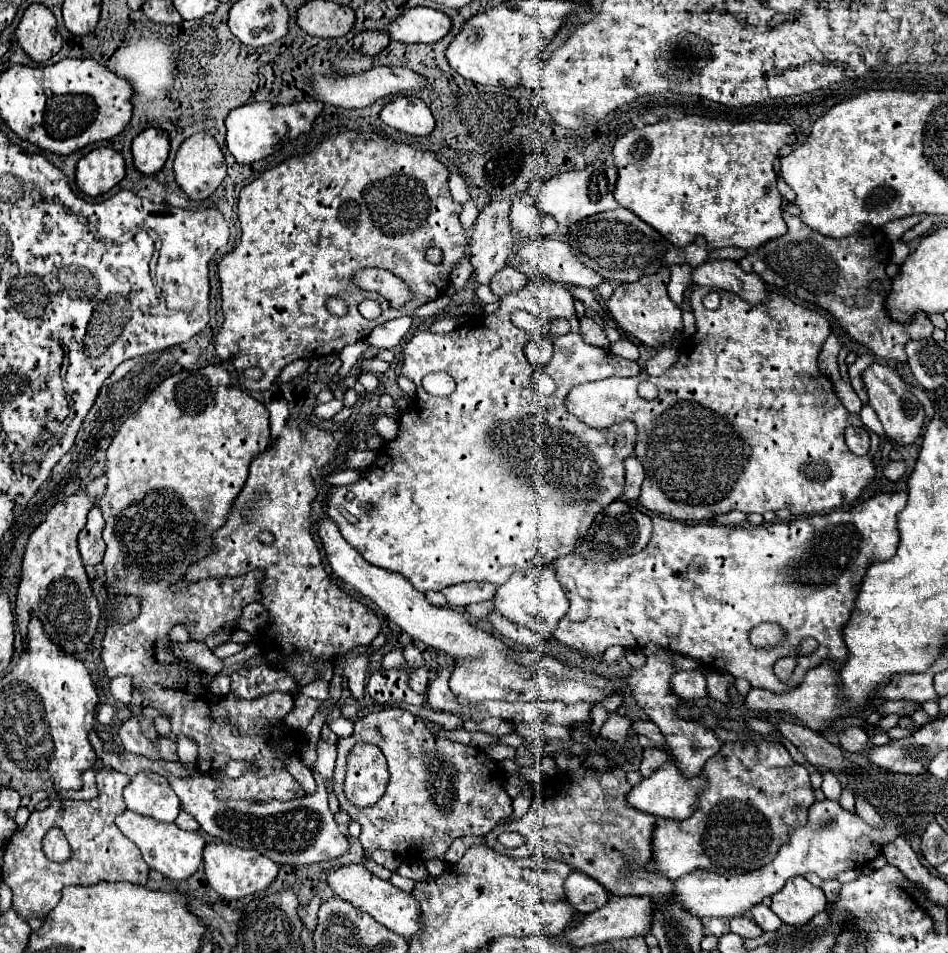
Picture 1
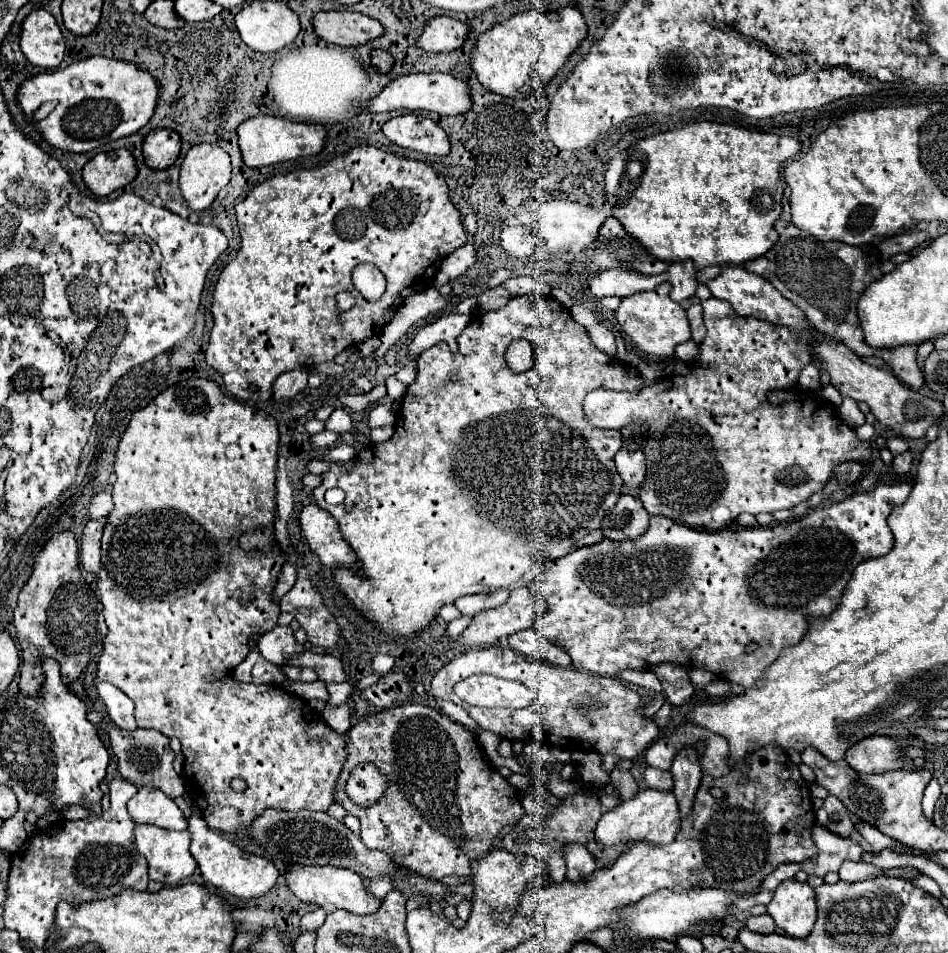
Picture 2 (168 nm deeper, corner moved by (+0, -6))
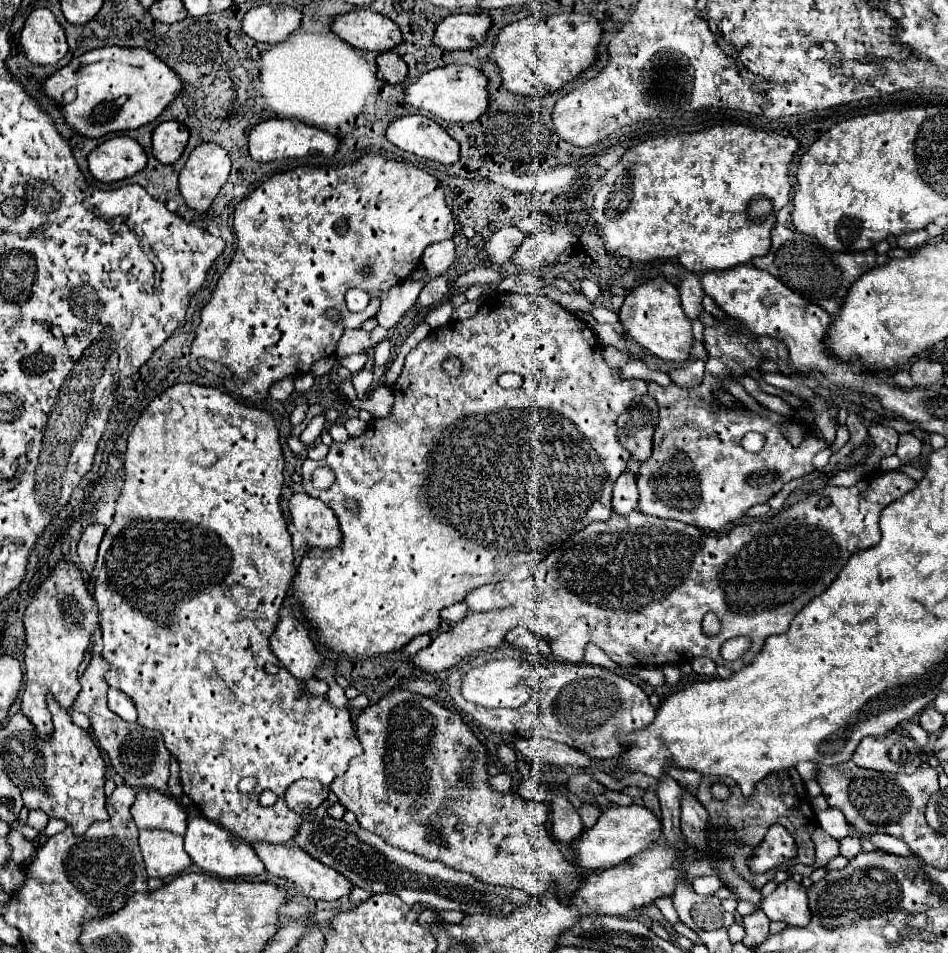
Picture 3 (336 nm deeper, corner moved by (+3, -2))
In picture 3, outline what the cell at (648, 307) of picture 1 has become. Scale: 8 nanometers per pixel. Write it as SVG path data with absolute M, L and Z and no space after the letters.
M657 276L653 280L643 282L641 286L629 290L625 296L623 306L619 308L619 320L625 326L627 334L643 348L653 352L663 360L677 360L683 362L689 358L689 350L693 344L691 334L691 320L685 316L679 290L665 280L665 276Z

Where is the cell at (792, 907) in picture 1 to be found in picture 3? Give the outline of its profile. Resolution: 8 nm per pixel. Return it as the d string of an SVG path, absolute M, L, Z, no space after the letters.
M791 878L781 882L775 892L763 898L761 910L769 916L769 920L785 922L789 926L807 926L811 918L807 890Z

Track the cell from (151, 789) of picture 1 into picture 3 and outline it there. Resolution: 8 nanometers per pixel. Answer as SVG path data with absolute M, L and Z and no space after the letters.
M139 788L131 806L137 828L159 828L175 834L183 834L187 828L187 814L181 804L153 788Z

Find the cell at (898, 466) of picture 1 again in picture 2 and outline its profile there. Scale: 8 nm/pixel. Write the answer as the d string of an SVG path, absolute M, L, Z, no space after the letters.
M908 450L908 452L904 452L904 454L898 454L898 456L894 456L894 462L892 462L892 466L894 466L894 470L896 472L900 472L900 474L904 474L904 472L908 472L910 470L910 464L912 464L912 452Z

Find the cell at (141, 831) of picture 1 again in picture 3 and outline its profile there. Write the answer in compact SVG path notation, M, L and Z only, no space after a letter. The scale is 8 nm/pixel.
M141 830L139 846L149 876L175 876L191 866L191 858L183 850L183 836L167 830Z

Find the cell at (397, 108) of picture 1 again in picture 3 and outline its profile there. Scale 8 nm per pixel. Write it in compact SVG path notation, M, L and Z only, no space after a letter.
M421 114L393 120L385 136L397 148L433 162L455 164L459 160L459 144L437 122Z

